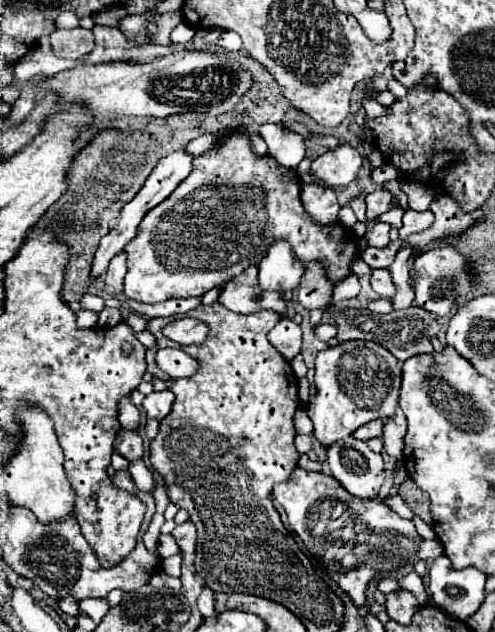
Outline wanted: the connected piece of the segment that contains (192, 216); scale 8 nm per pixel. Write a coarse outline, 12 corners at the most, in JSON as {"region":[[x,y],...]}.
{"region":[[239,128],[125,246],[143,304],[223,288],[289,242],[333,284],[359,238]]}

